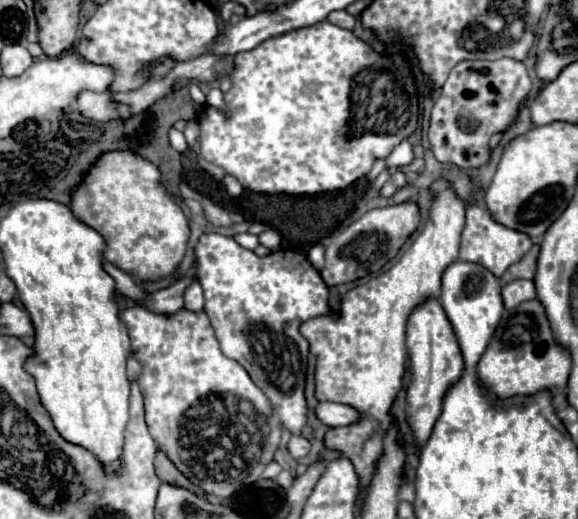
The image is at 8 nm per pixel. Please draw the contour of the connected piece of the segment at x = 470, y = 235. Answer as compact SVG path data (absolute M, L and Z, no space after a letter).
M468 207L466 209L466 227L462 231L462 243L460 243L460 261L470 261L486 267L494 277L502 277L502 273L516 261L524 257L524 253L532 247L532 241L528 235L522 235L520 231L502 227L496 223L490 213L484 207Z

